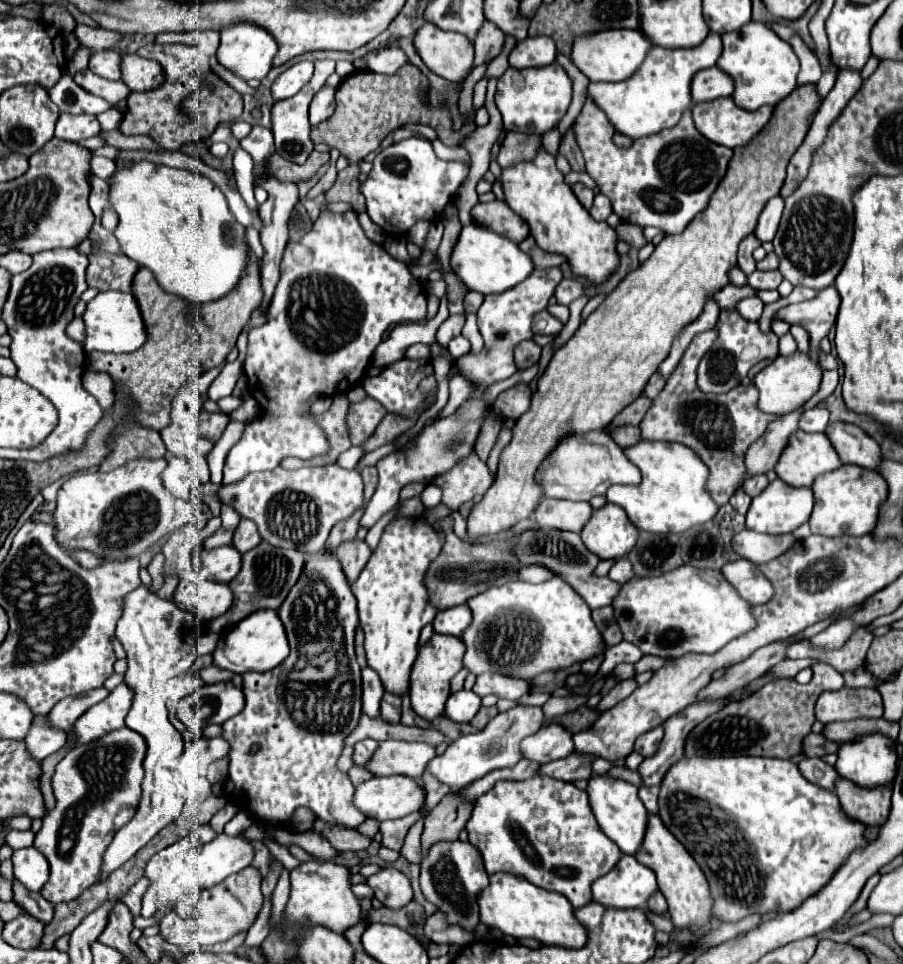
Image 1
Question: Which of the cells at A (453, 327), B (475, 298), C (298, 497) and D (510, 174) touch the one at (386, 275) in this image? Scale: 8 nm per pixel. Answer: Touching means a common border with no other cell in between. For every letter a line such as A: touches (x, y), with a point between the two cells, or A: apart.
A: apart
B: apart
C: touches (250, 472)
D: apart

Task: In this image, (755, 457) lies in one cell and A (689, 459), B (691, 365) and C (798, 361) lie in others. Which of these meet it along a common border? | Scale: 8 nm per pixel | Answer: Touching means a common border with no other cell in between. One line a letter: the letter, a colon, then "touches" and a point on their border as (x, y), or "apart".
A: apart
B: touches (755, 442)
C: touches (791, 410)

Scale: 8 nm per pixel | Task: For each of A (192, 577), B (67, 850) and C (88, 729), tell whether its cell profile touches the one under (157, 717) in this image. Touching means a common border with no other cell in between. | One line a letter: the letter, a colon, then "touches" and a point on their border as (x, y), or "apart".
A: touches (185, 610)
B: touches (141, 794)
C: touches (130, 703)

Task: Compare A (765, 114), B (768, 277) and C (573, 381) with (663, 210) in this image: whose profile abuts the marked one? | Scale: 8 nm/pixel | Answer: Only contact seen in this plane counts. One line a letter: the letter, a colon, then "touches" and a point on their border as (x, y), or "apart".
A: touches (705, 136)
B: apart
C: touches (708, 201)

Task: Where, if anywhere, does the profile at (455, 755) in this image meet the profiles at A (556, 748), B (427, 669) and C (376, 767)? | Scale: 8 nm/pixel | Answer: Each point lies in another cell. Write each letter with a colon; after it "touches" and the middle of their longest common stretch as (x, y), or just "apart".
A: touches (523, 738)
B: apart
C: touches (428, 762)

